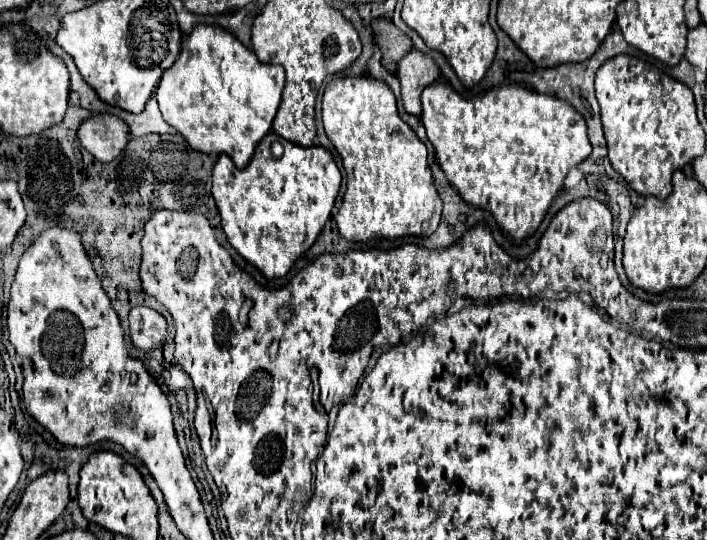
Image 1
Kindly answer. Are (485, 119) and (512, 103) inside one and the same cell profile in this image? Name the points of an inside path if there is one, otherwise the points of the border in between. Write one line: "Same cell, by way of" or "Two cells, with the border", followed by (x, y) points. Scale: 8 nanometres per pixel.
Same cell, by way of (506, 113)

